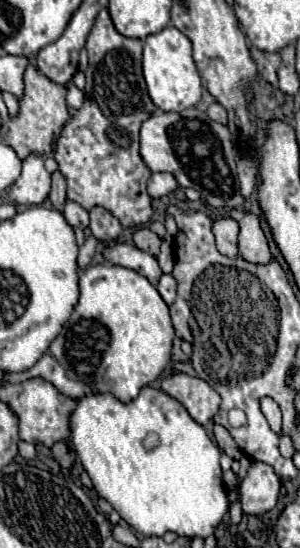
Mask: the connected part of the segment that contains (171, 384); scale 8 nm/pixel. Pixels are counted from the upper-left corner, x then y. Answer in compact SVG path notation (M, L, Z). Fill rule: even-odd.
M186 373L166 377L162 381L162 391L180 401L188 409L190 417L200 425L212 421L220 407L218 393L214 393L214 389L210 389L210 385L200 377L190 377Z

